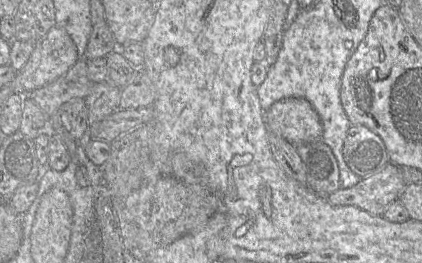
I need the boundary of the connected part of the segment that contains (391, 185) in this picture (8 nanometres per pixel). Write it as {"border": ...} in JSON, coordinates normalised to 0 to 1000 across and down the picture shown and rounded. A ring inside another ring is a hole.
{"border":[[[917,620],[844,703],[768,745],[791,783],[844,783],[884,821],[905,821],[919,779],[943,760],[960,707],[948,631]]]}

